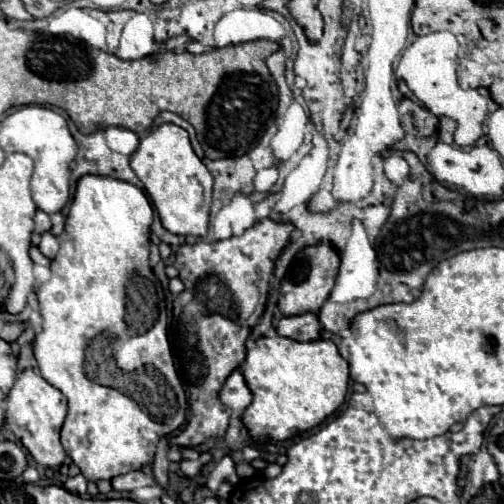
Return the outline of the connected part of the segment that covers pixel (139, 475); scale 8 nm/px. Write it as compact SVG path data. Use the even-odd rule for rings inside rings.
M135 470L135 472L113 478L111 484L113 484L115 490L135 490L135 488L141 488L141 486L155 486L155 478L145 474L145 472Z

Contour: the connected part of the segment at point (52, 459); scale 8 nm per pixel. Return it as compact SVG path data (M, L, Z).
M23 370L17 376L17 380L7 396L5 422L37 464L49 466L49 468L63 464L65 450L61 446L59 432L63 426L65 414L67 414L65 396L57 388L53 388L49 382L45 382L41 374L37 374L35 370Z

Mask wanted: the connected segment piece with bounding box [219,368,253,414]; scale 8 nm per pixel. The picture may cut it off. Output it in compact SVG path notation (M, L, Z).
M239 368L223 384L223 388L219 392L219 400L227 408L231 408L235 414L241 414L251 404L253 396L251 396L251 392L249 392L249 388L247 388L247 384L245 384L243 374L241 374Z

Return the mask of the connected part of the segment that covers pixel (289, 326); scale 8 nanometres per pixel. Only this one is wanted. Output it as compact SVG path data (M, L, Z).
M311 312L301 316L289 316L279 320L277 334L297 342L313 342L321 338L321 324L317 314L311 314Z

